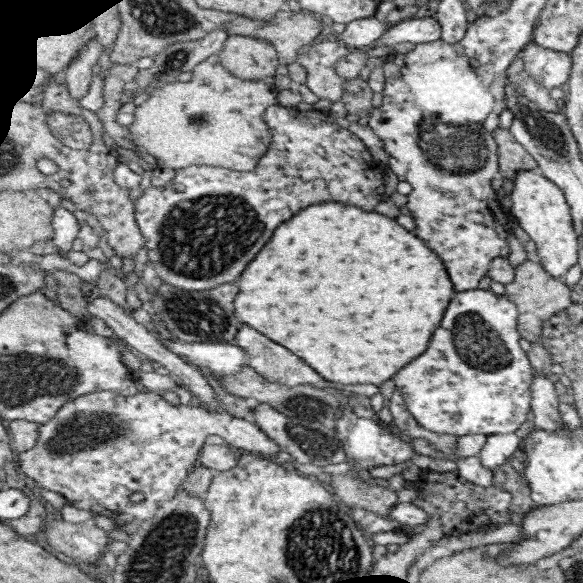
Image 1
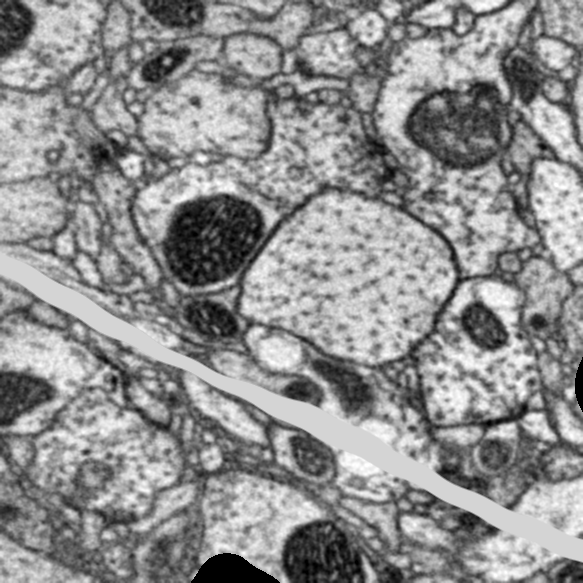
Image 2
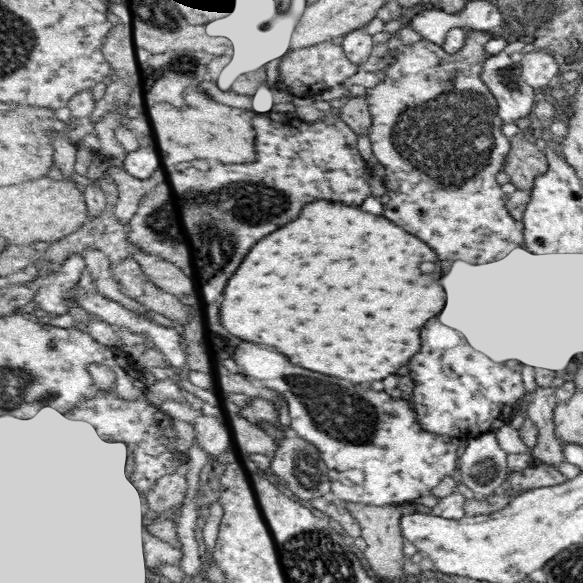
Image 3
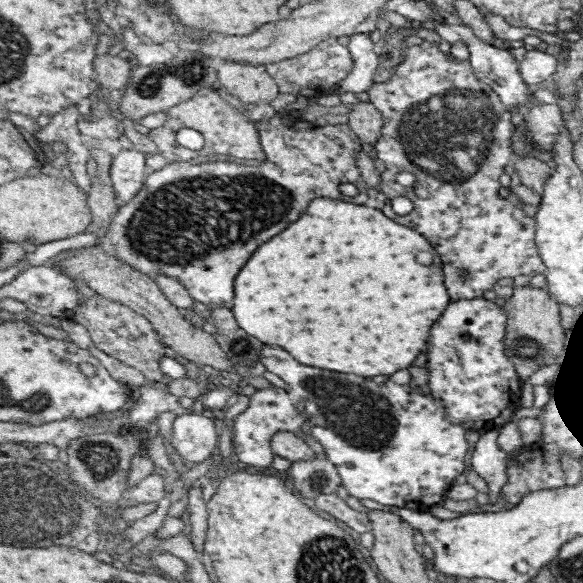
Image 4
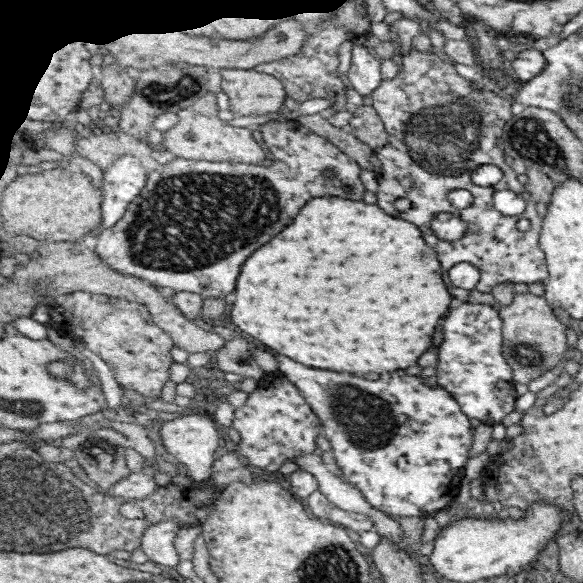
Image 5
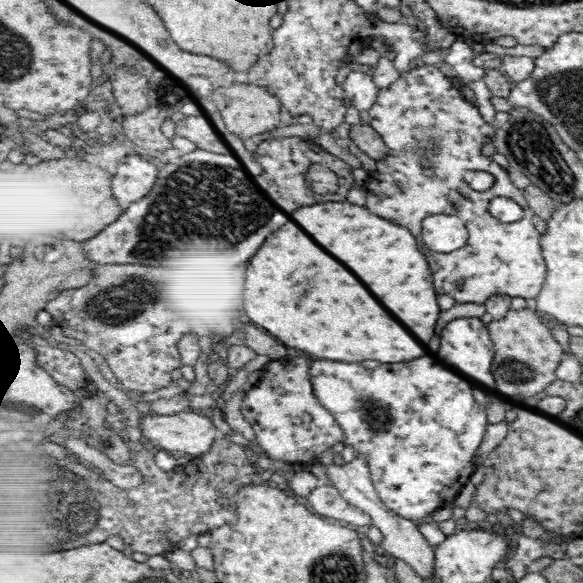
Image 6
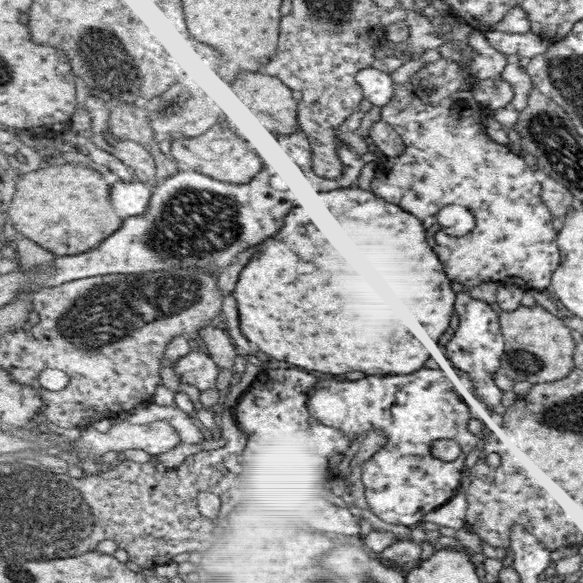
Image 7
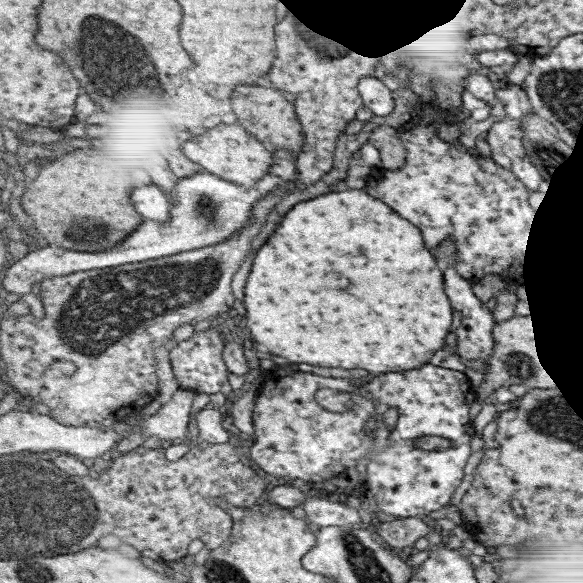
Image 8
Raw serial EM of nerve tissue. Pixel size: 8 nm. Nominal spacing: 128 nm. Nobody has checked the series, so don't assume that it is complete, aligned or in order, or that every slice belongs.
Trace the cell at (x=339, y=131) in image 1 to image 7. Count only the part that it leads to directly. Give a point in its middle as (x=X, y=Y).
(x=193, y=221)

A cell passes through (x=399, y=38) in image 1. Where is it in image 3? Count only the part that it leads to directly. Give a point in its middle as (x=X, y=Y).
(x=434, y=25)

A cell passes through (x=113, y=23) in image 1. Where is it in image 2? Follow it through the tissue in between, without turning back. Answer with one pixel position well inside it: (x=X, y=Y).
(x=117, y=31)

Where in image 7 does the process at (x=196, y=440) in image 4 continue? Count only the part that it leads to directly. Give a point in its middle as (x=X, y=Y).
(x=159, y=438)

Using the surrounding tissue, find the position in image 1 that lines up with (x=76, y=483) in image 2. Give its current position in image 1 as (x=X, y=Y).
(x=81, y=473)

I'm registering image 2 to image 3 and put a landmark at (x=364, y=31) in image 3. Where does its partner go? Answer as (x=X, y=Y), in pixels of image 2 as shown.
(x=375, y=18)

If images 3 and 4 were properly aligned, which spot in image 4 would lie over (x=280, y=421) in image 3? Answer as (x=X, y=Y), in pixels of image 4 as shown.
(x=292, y=418)

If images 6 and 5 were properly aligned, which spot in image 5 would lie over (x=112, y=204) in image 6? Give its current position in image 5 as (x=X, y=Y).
(x=107, y=210)

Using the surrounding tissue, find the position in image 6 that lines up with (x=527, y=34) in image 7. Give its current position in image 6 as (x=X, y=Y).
(x=510, y=50)

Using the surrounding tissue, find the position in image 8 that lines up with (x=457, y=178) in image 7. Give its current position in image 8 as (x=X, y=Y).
(x=450, y=185)

